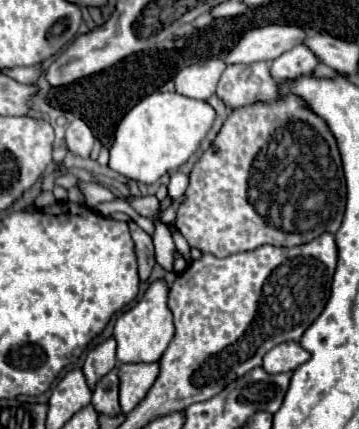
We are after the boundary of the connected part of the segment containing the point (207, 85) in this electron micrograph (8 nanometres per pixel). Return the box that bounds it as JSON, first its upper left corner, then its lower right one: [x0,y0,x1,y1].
[175,58,225,100]

